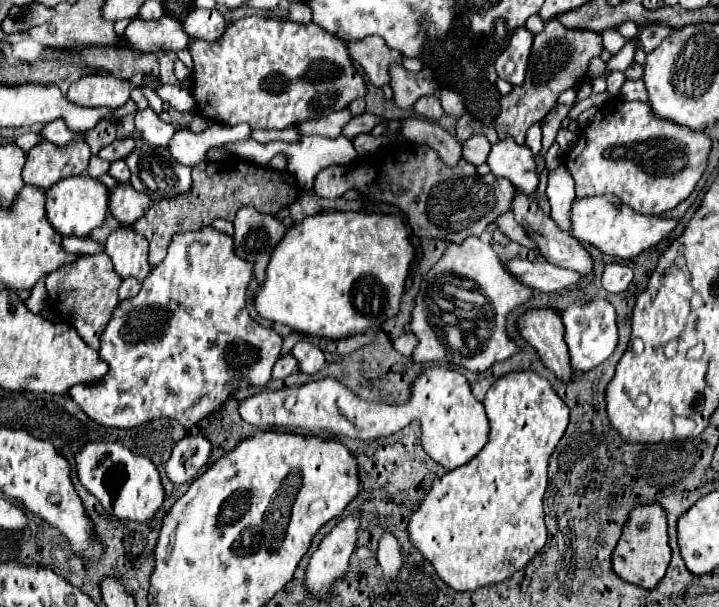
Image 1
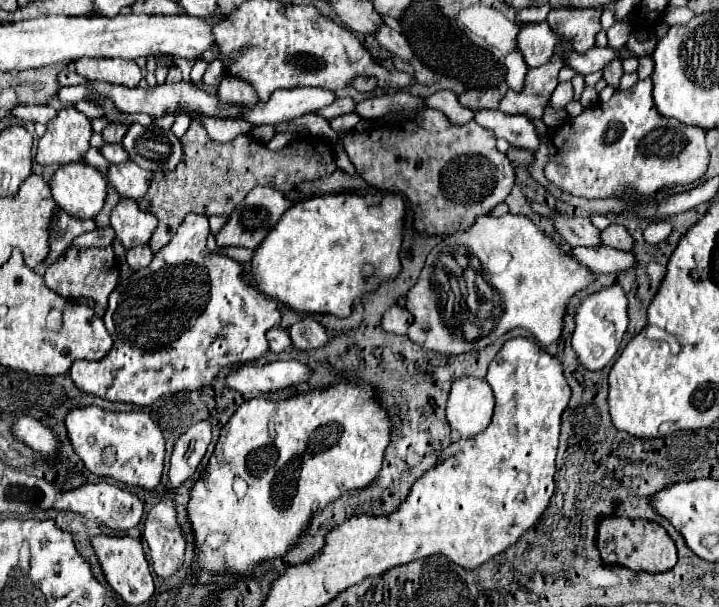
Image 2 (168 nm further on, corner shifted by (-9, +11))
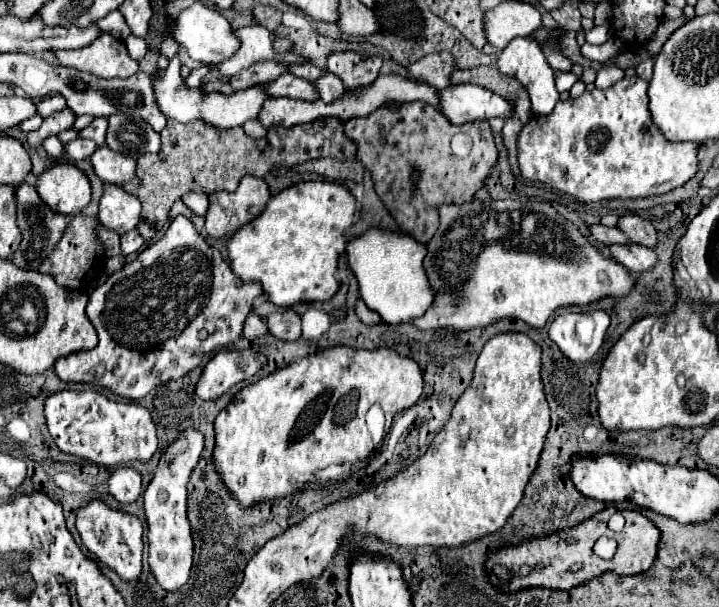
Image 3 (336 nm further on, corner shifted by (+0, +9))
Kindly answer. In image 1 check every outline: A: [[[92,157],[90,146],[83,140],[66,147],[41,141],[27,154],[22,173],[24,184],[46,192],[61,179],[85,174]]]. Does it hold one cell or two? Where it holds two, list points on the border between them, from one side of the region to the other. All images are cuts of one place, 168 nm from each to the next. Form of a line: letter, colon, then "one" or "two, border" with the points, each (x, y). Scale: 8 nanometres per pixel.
A: one

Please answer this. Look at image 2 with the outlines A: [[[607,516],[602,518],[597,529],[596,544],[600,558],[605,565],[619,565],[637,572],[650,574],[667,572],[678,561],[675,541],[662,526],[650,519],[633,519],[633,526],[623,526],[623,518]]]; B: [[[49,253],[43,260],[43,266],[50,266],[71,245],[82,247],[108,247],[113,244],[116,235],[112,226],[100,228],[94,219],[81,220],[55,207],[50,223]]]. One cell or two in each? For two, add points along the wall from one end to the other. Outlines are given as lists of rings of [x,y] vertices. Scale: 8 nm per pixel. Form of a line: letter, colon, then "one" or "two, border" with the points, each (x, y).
A: one
B: two, border (97, 227), (83, 232), (72, 244)

